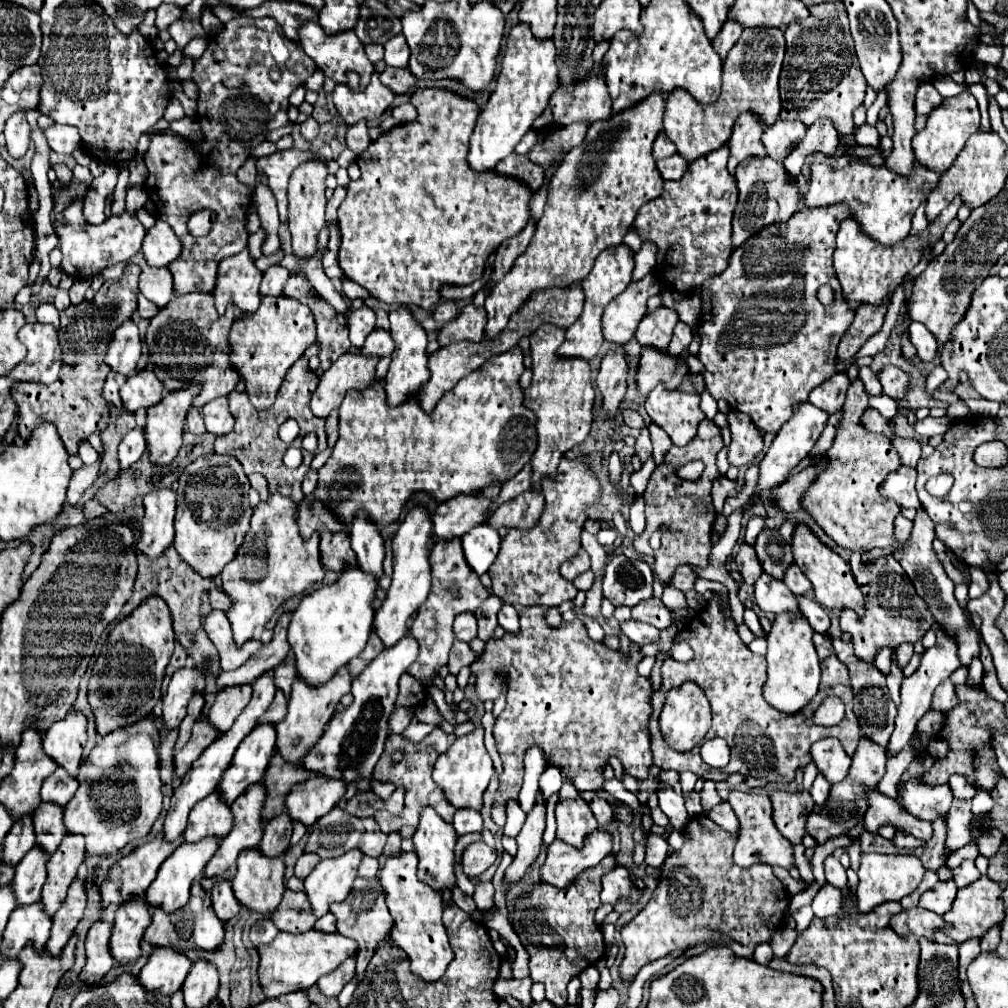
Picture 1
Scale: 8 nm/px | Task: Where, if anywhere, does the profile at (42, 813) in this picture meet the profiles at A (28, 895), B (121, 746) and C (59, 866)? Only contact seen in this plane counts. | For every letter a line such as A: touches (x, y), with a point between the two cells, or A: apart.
A: touches (43, 849)
B: touches (64, 821)
C: touches (59, 844)

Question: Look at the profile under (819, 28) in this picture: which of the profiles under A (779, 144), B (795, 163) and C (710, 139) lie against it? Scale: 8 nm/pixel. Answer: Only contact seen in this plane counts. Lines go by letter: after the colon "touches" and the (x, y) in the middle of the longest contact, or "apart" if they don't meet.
A: touches (793, 119)
B: touches (832, 122)
C: touches (779, 75)

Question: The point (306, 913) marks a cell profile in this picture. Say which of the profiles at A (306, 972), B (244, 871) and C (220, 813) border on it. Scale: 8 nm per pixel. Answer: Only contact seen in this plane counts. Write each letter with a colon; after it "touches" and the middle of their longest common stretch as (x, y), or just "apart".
A: touches (295, 932)
B: touches (279, 901)
C: apart

